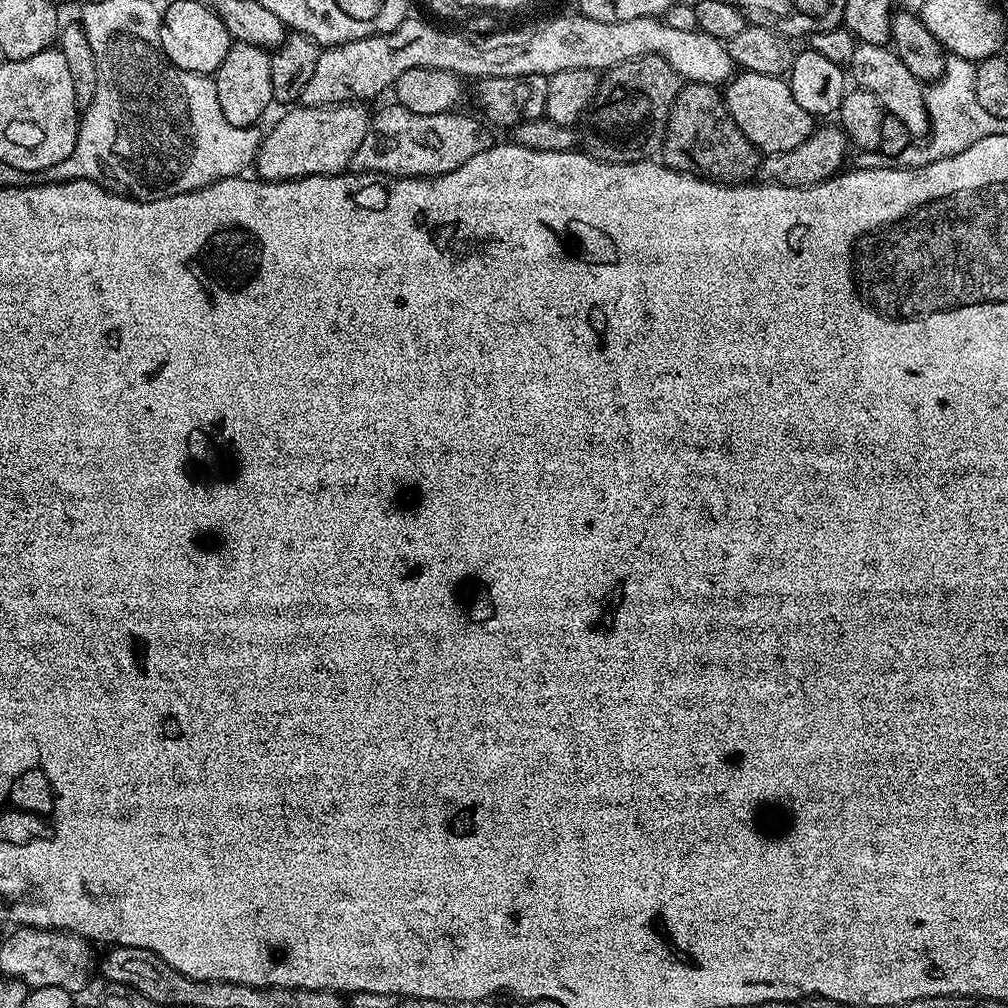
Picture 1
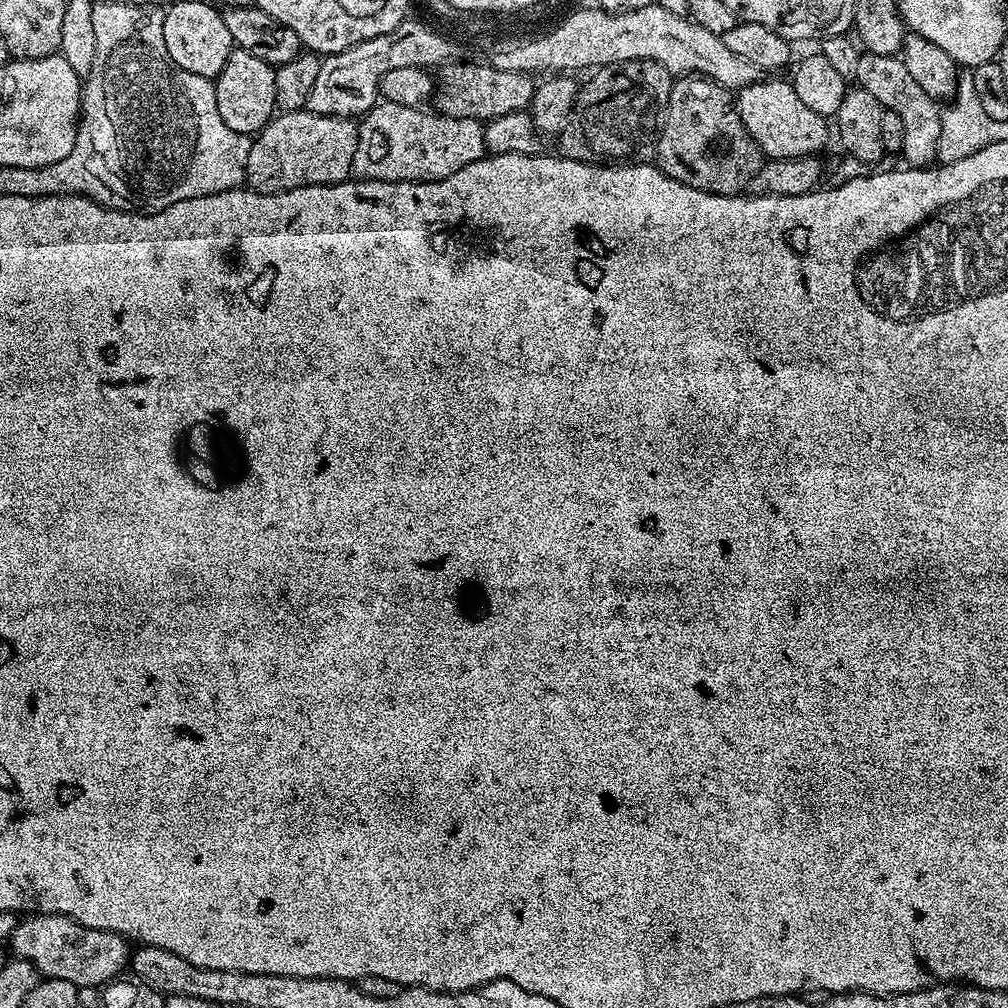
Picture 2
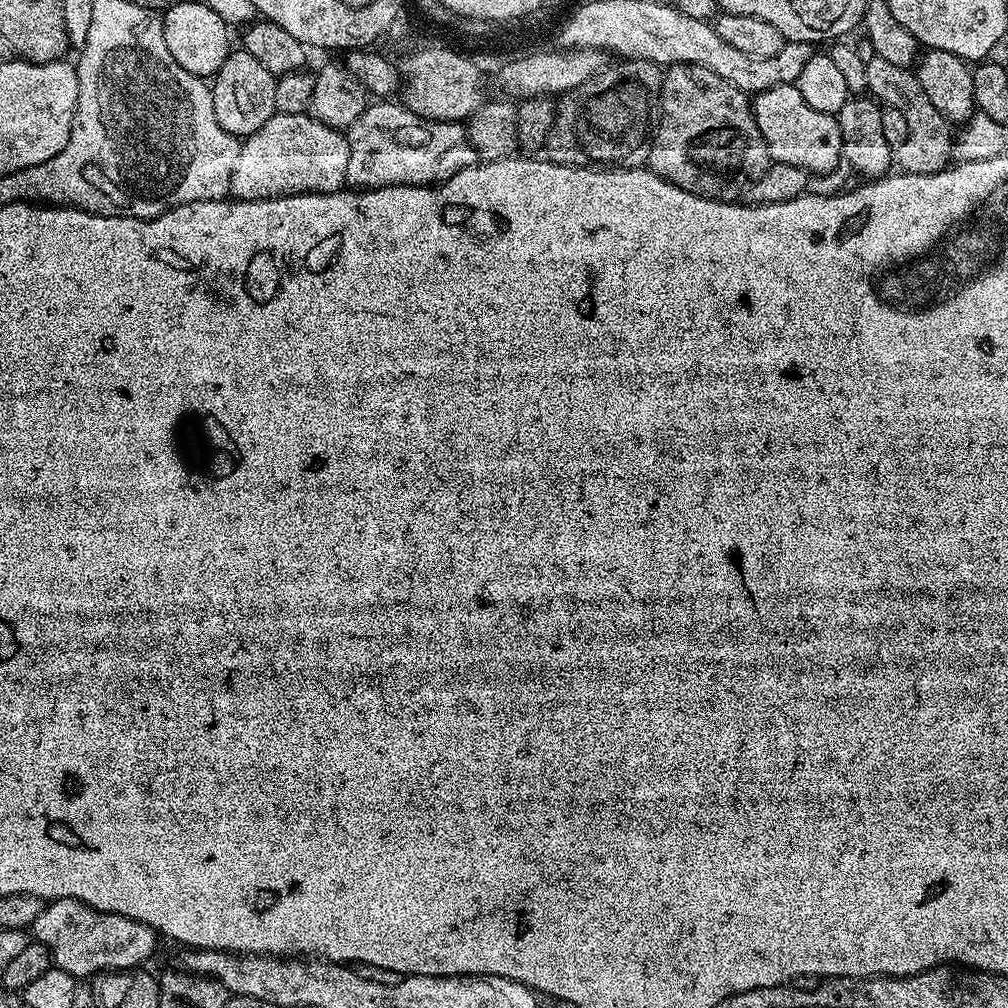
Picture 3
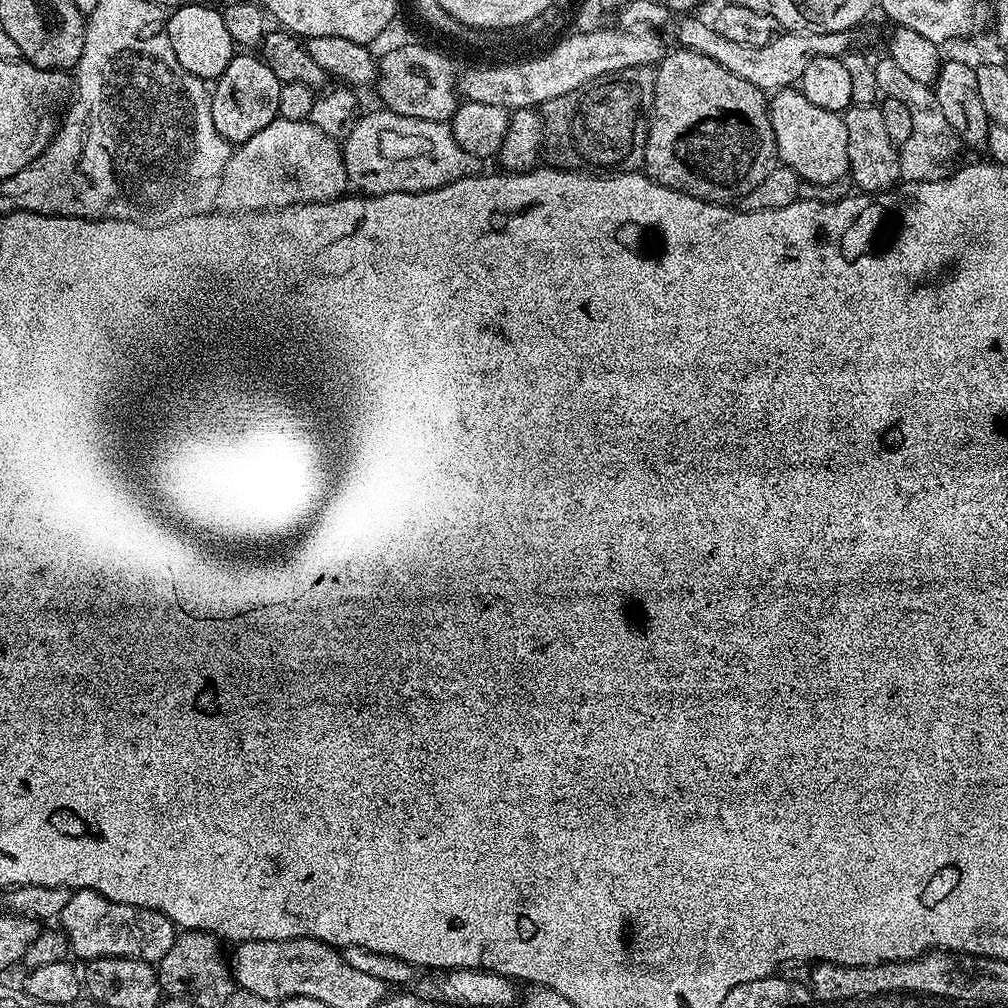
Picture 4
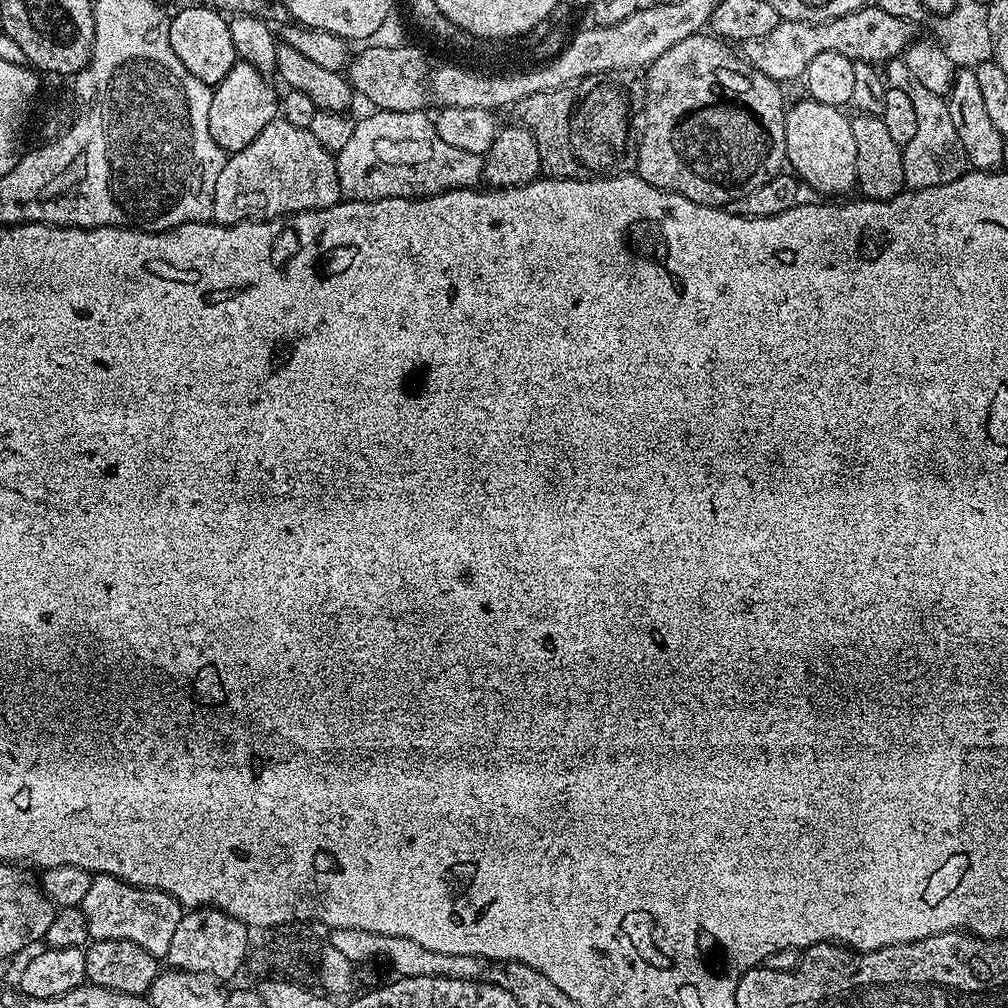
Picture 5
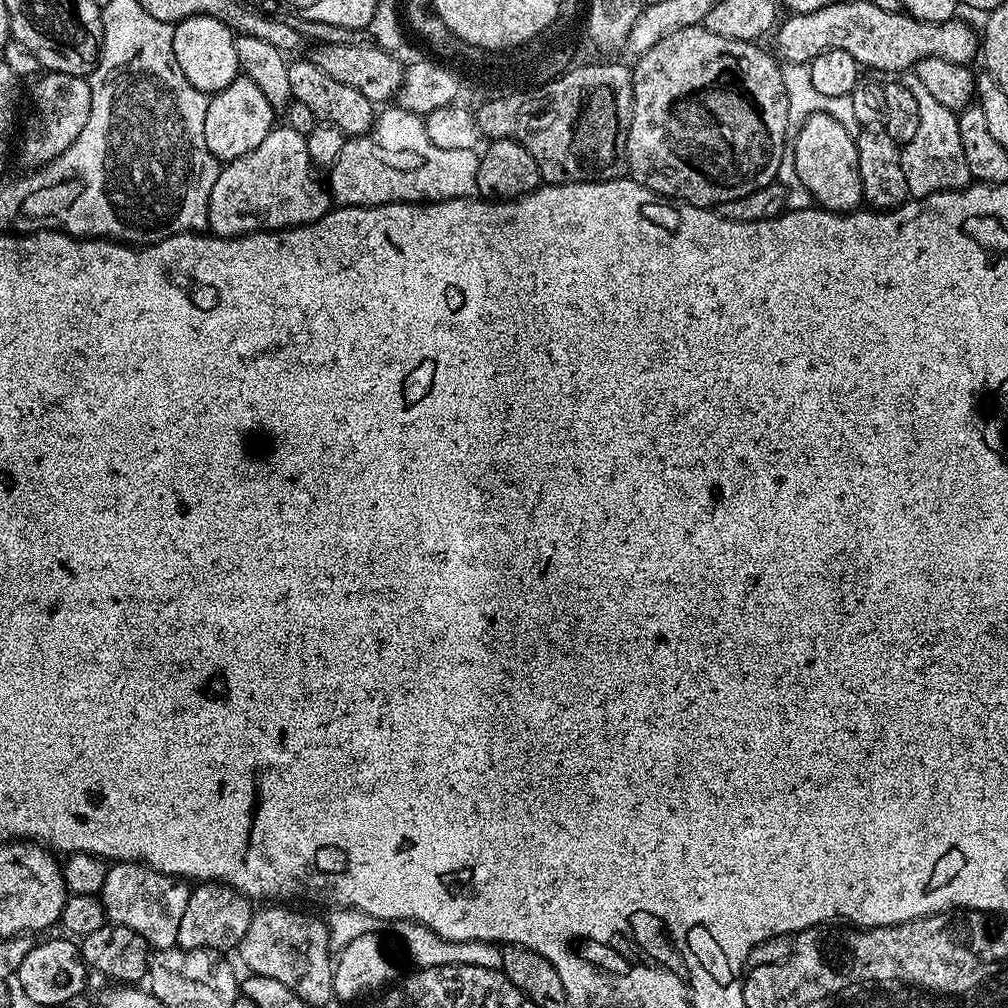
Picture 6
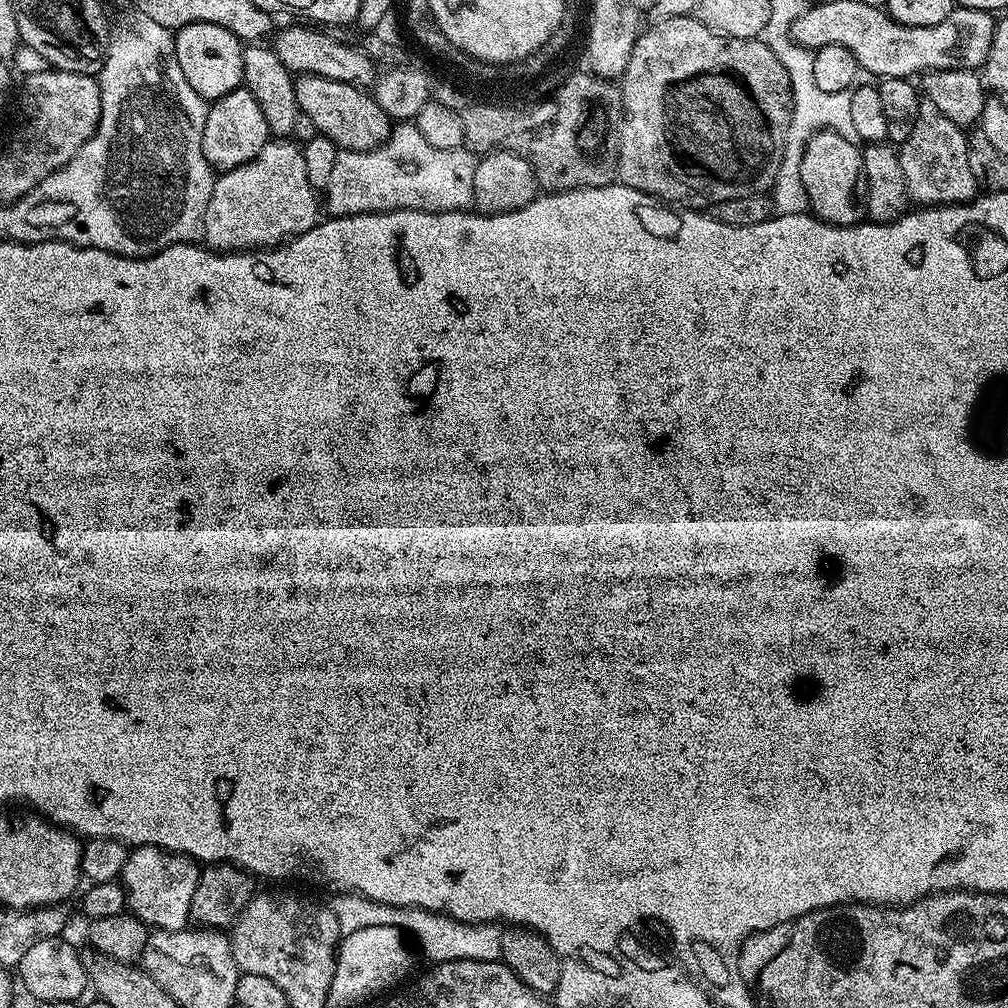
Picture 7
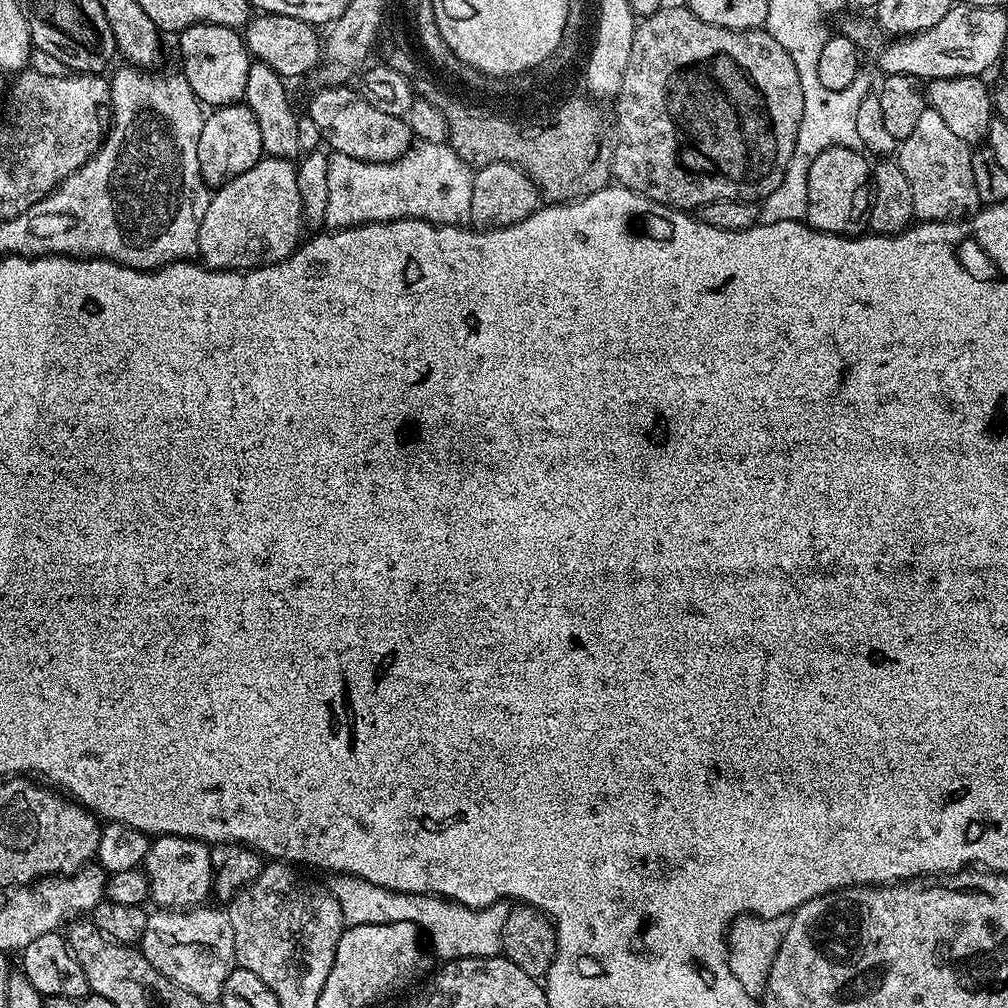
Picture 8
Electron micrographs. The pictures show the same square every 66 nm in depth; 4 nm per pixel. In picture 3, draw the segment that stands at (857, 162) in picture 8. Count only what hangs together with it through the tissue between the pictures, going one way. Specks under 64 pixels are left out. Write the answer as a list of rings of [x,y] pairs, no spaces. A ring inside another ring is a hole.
[[[779,84],[765,92],[755,93],[752,113],[768,147],[769,157],[775,163],[798,166],[809,174],[832,174],[836,167],[841,167],[844,155],[842,130],[835,115],[814,110],[814,106],[802,98],[795,84]]]

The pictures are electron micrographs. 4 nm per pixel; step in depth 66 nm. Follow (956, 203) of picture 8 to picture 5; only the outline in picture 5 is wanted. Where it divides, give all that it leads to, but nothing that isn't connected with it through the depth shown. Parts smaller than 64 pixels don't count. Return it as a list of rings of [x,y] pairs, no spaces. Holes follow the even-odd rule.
[[[902,58],[887,61],[887,68],[887,83],[906,93],[910,97],[910,102],[914,102],[914,110],[918,114],[918,130],[914,133],[914,138],[902,145],[905,185],[909,189],[919,190],[954,182],[959,176],[964,175],[969,162],[964,156],[962,142],[954,131],[954,121],[950,119],[947,99],[938,94],[930,94],[926,86],[914,82],[914,74],[910,74]]]

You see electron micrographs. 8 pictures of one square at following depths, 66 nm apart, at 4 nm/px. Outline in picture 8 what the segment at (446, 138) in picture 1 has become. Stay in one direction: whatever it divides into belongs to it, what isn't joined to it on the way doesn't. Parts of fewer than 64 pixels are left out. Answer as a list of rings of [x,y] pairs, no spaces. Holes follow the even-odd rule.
[[[413,143],[406,154],[385,164],[371,164],[332,152],[328,157],[326,179],[330,185],[330,199],[326,201],[324,224],[329,229],[353,228],[359,224],[373,224],[383,220],[429,220],[432,224],[467,225],[471,221],[470,190],[473,169],[447,143]]]

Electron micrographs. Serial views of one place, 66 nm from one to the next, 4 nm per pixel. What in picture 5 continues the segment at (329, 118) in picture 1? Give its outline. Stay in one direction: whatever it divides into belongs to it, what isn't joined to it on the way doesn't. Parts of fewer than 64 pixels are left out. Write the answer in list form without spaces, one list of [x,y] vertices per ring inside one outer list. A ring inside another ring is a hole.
[[[277,118],[270,122],[270,126],[266,126],[266,130],[262,130],[262,134],[258,134],[258,138],[254,138],[254,142],[250,142],[250,146],[246,146],[240,152],[231,153],[231,155],[221,163],[218,172],[218,182],[214,186],[214,210],[212,211],[212,220],[217,224],[240,224],[244,220],[274,220],[282,216],[292,216],[296,212],[313,212],[314,210],[329,208],[330,206],[340,203],[341,199],[335,155],[328,152],[326,148],[318,142],[318,138],[314,138],[314,134],[308,132],[307,128],[290,126],[290,122]]]

